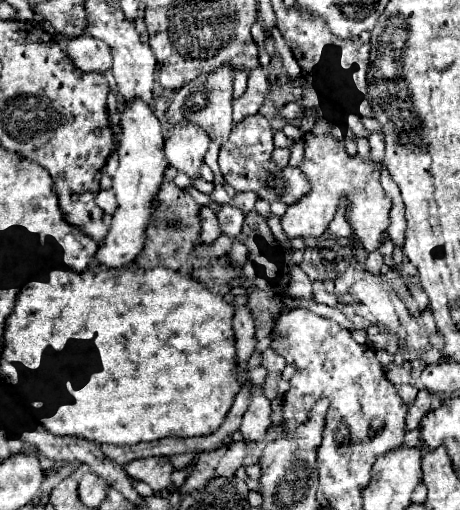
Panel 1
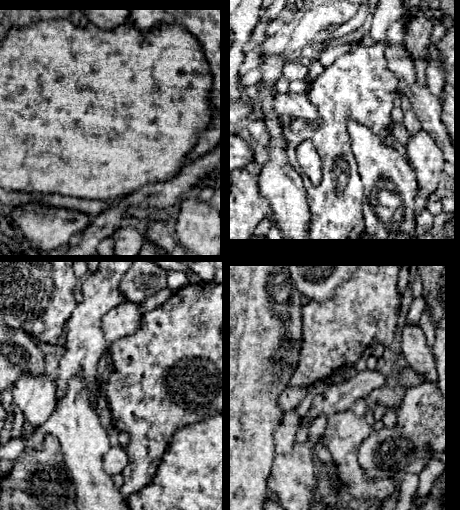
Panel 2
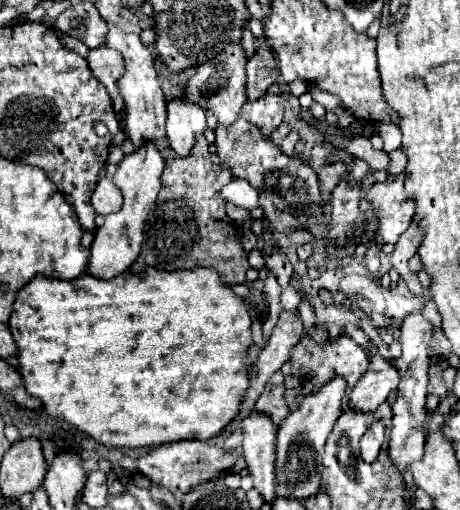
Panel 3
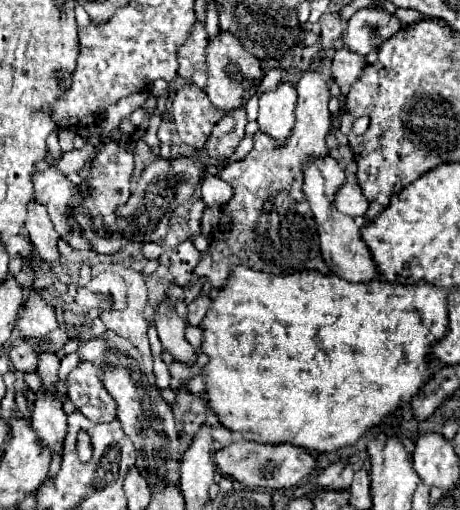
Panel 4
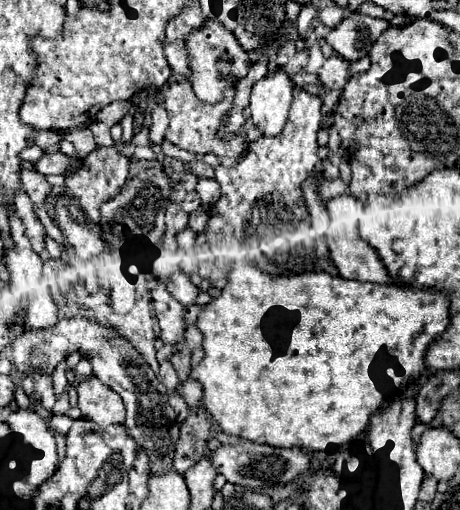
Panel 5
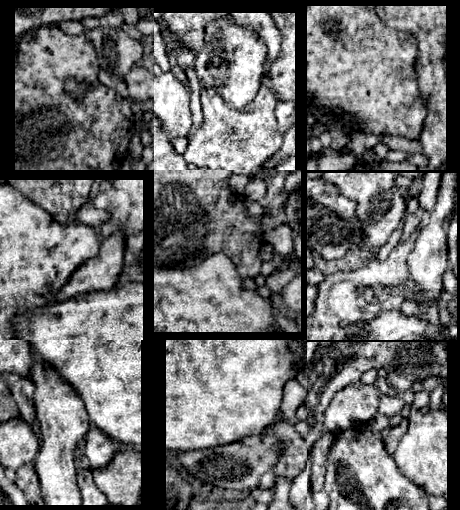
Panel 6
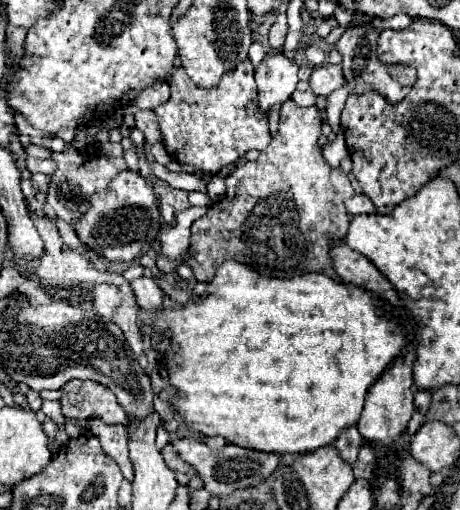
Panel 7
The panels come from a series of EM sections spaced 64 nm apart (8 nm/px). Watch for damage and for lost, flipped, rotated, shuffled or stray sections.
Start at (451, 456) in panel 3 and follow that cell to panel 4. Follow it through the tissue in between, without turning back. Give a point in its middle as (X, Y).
(24, 468)

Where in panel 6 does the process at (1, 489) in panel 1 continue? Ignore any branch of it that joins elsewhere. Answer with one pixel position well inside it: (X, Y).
(12, 444)

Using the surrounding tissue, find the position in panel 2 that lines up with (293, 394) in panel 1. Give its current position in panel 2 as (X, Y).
(390, 123)

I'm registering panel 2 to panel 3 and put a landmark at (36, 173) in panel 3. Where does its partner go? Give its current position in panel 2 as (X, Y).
(185, 434)

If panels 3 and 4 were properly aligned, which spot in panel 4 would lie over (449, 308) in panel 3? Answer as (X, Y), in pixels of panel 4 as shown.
(10, 308)

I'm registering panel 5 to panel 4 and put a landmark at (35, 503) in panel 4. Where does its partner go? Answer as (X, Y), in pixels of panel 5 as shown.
(41, 502)

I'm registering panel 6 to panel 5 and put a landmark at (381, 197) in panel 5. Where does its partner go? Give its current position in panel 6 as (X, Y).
(61, 204)

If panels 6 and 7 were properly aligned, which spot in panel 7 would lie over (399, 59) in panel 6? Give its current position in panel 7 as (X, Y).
(46, 54)

